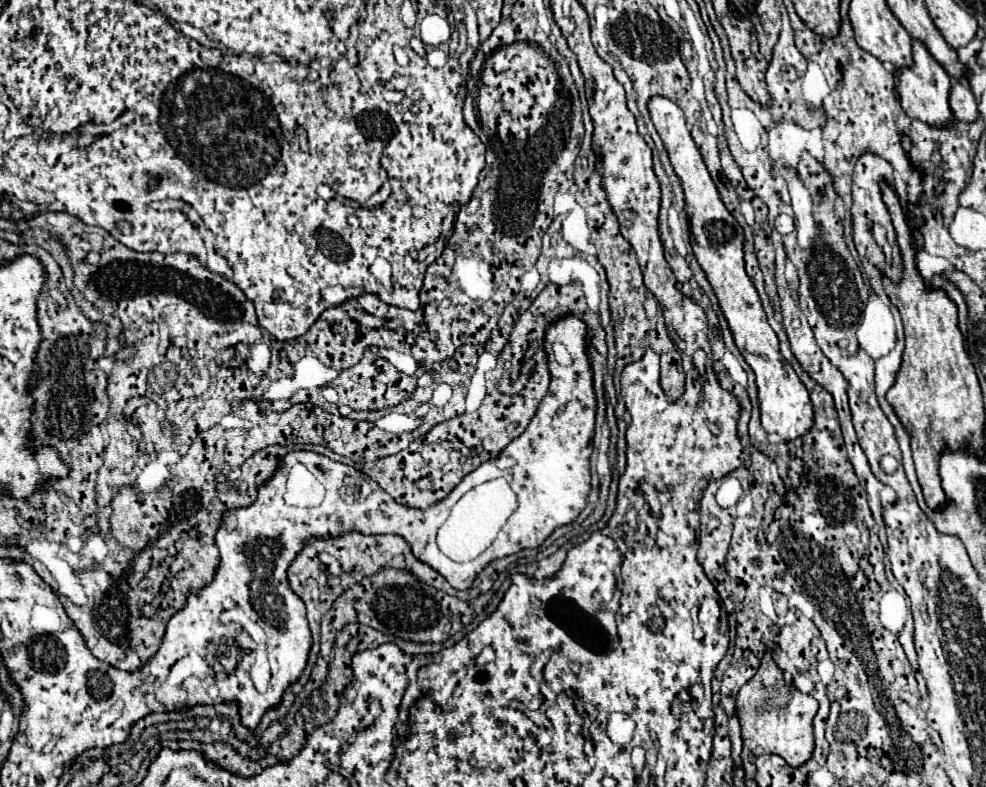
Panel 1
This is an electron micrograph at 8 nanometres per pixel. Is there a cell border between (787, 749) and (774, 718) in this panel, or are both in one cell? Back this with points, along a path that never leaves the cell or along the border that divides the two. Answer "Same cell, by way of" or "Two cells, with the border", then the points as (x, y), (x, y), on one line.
Same cell, by way of (781, 734)

